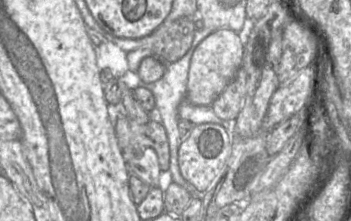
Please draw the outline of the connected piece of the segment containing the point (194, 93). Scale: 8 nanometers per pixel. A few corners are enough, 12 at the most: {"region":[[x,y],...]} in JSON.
{"region":[[221,28],[195,49],[185,99],[211,106],[241,67],[243,35]]}

